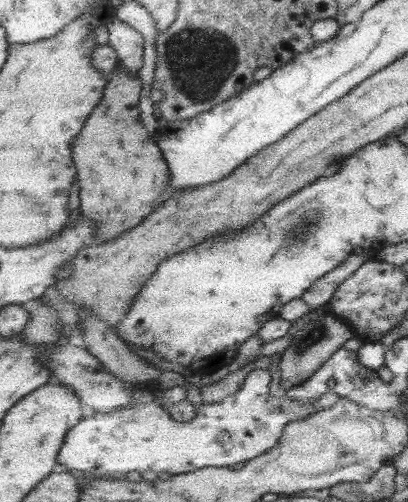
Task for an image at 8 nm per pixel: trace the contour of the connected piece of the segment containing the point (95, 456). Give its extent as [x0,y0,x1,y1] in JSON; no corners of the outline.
[57,369,321,479]

